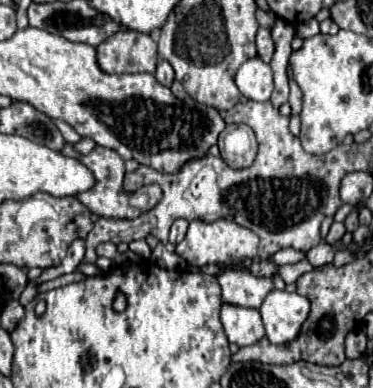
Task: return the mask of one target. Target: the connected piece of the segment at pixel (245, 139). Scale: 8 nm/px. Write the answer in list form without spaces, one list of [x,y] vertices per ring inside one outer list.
[[[228,125],[218,139],[218,147],[220,147],[220,157],[232,169],[250,167],[258,151],[254,131],[248,125]]]

